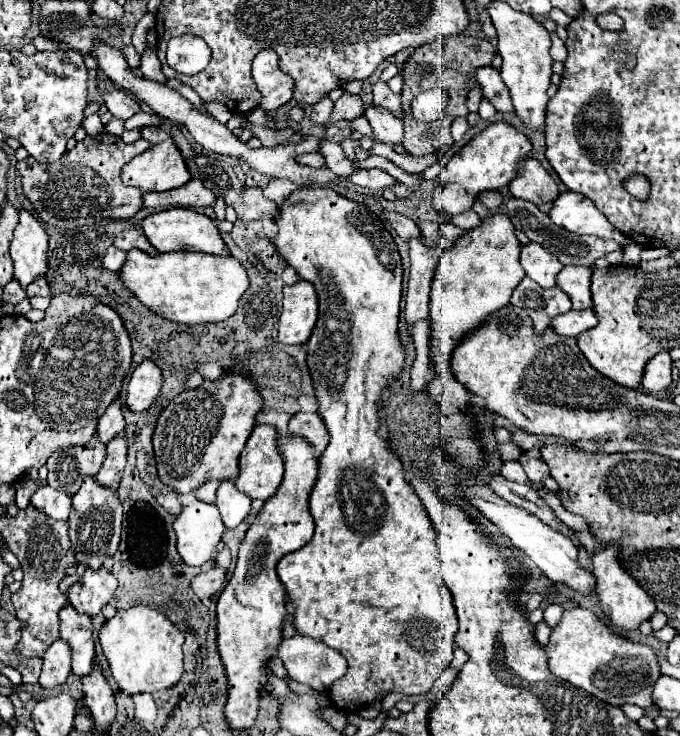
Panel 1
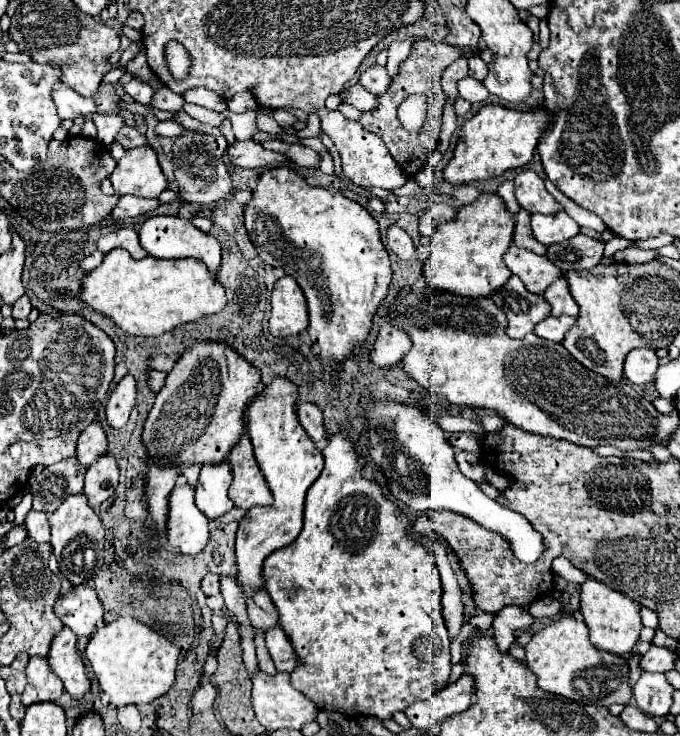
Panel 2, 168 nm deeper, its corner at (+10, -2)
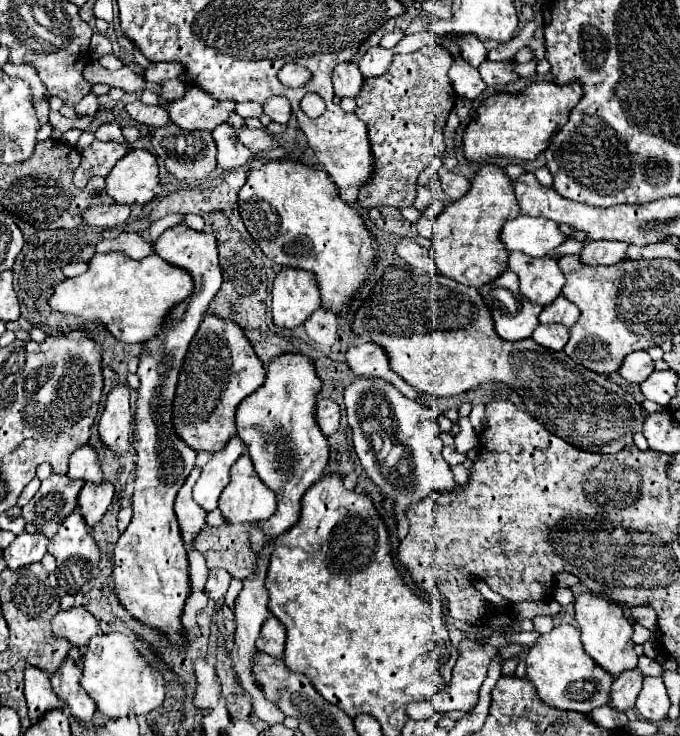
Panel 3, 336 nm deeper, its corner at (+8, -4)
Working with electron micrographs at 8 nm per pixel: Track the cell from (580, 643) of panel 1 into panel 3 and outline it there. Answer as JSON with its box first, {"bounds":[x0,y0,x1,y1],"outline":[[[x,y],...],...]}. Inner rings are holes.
{"bounds":[526,625,612,713],"outline":[[[556,625],[550,633],[540,635],[538,643],[528,649],[526,653],[526,677],[534,683],[538,697],[556,709],[564,711],[578,711],[578,713],[590,713],[596,707],[602,707],[608,703],[608,687],[612,685],[612,675],[600,671],[584,655],[582,643],[580,643],[580,631],[572,625]]]}

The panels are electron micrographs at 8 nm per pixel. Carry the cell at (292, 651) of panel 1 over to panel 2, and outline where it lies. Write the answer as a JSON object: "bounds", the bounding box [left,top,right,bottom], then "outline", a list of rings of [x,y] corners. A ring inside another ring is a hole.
{"bounds":[266,625,300,673],"outline":[[[278,625],[266,633],[266,647],[278,671],[292,673],[298,667],[300,661],[296,657],[296,651],[292,649],[288,635]]]}

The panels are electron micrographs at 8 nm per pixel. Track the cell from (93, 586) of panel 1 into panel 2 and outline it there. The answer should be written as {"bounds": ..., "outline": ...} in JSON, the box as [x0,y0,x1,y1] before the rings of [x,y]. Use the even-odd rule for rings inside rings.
{"bounds":[54,583,102,637],"outline":[[[88,583],[72,587],[66,595],[58,597],[54,611],[76,635],[90,637],[102,625],[102,603],[96,589]]]}

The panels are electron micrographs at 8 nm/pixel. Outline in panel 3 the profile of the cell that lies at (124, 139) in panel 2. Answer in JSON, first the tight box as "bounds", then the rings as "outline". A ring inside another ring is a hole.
{"bounds":[94,123,126,143],"outline":[[[104,123],[96,129],[94,137],[98,141],[120,141],[120,143],[126,143],[126,139],[122,137],[122,129],[118,123]]]}

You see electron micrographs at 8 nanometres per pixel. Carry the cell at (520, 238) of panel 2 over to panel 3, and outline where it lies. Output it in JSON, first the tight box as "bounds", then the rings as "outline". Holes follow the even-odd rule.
{"bounds":[556,237,584,255],"outline":[[[574,237],[566,239],[558,249],[556,249],[556,255],[566,255],[566,253],[580,253],[584,249],[584,241],[578,241]]]}

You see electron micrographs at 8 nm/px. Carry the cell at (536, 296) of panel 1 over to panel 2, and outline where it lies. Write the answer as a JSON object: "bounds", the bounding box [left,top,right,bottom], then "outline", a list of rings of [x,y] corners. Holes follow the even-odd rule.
{"bounds":[492,275,552,339],"outline":[[[512,275],[504,287],[492,295],[494,303],[504,309],[508,317],[508,335],[522,339],[534,331],[534,325],[546,319],[552,311],[550,303],[542,295],[530,293],[520,277]]]}

